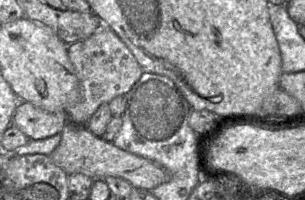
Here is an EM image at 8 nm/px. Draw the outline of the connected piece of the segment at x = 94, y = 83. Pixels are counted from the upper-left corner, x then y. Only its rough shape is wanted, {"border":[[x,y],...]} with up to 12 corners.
{"border":[[106,26],[67,45],[80,98],[68,120],[86,125],[143,73]]}

